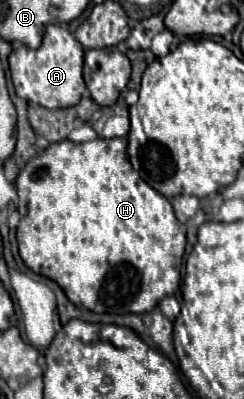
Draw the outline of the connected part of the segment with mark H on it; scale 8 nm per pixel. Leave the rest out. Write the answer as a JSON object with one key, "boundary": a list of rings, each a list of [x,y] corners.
{"boundary":[[[94,138],[82,144],[76,144],[72,140],[60,140],[50,144],[46,150],[42,150],[40,154],[36,154],[34,158],[30,158],[26,162],[26,166],[20,170],[18,178],[16,178],[16,190],[18,190],[18,212],[20,212],[20,226],[18,226],[18,248],[20,248],[20,256],[24,260],[24,264],[32,270],[38,272],[42,276],[48,276],[50,280],[54,280],[64,294],[70,298],[70,302],[74,302],[78,308],[86,308],[92,312],[112,312],[112,314],[128,314],[128,312],[150,312],[164,296],[166,296],[166,288],[162,282],[162,266],[180,266],[182,264],[182,256],[184,256],[184,248],[186,248],[186,232],[184,226],[176,220],[172,204],[158,194],[152,186],[148,186],[136,170],[132,170],[130,162],[128,162],[128,154],[126,154],[126,138]]]}

